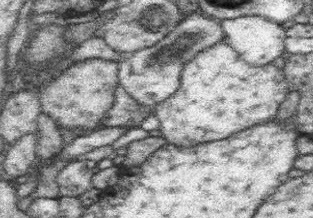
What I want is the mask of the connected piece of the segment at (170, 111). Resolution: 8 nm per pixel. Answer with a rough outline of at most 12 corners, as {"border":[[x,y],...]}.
{"border":[[222,38],[156,104],[168,143],[212,142],[275,118],[282,69]]}

